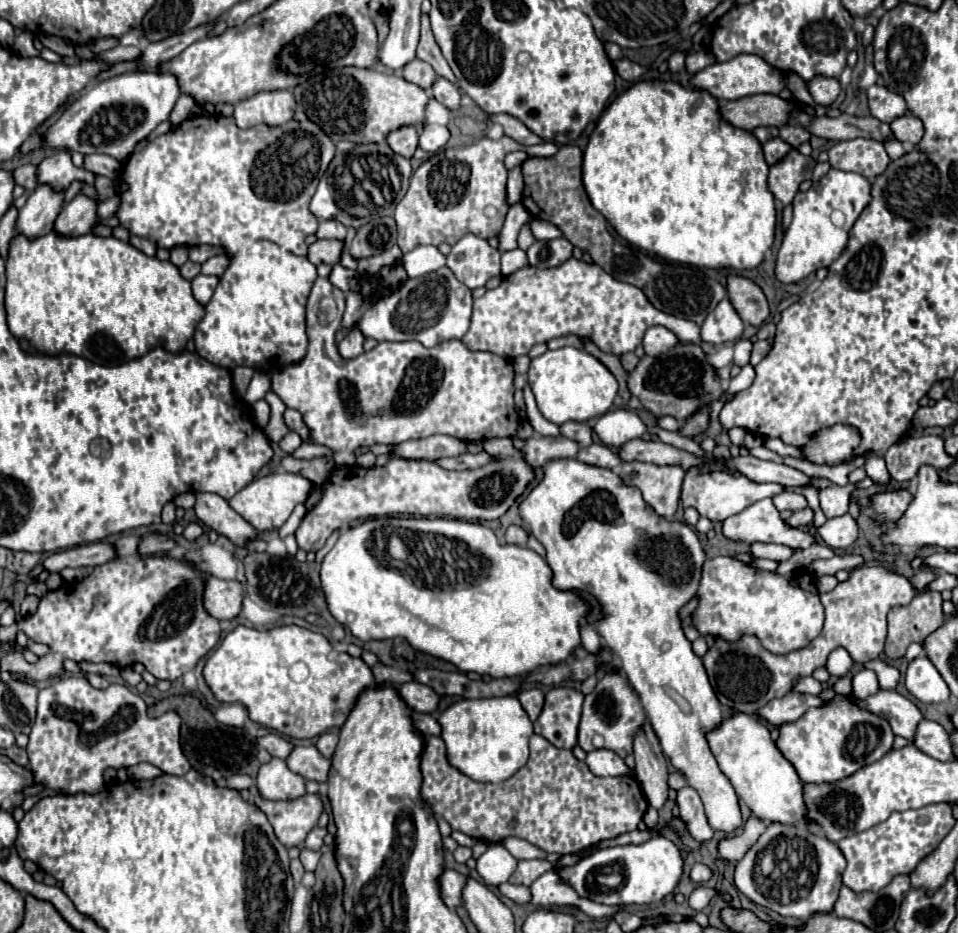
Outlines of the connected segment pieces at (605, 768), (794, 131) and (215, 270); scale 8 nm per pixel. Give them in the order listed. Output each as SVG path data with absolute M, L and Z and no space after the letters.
M593 750L587 754L587 766L595 776L633 776L623 758L611 750Z
M785 124L779 128L779 138L785 140L789 146L799 148L803 142L807 142L811 138L811 134L807 130L803 130L801 126L793 126L793 124Z
M217 254L213 258L209 258L207 262L201 264L201 274L213 274L213 276L223 276L223 272L229 266L229 258L223 254Z

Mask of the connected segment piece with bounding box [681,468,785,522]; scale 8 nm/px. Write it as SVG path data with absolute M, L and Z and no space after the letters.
M691 468L691 472L685 474L683 490L681 490L681 502L683 506L693 506L701 516L715 520L727 520L733 514L739 514L743 508L751 506L753 502L761 498L773 498L781 494L785 488L781 484L755 484L747 480L741 474L729 474L725 470L703 470L703 468Z

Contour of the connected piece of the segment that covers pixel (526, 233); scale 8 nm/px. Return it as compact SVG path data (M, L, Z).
M529 218L529 222L521 228L521 232L519 232L519 248L521 250L527 250L533 242L535 242L535 238L533 238L533 234L531 234L531 222L533 222L533 218Z

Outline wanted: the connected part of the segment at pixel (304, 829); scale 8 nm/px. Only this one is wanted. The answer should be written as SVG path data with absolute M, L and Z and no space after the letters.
M255 786L249 788L249 798L255 802L269 818L275 836L287 848L301 846L323 812L323 802L319 794L305 794L291 802L271 802L263 800Z

